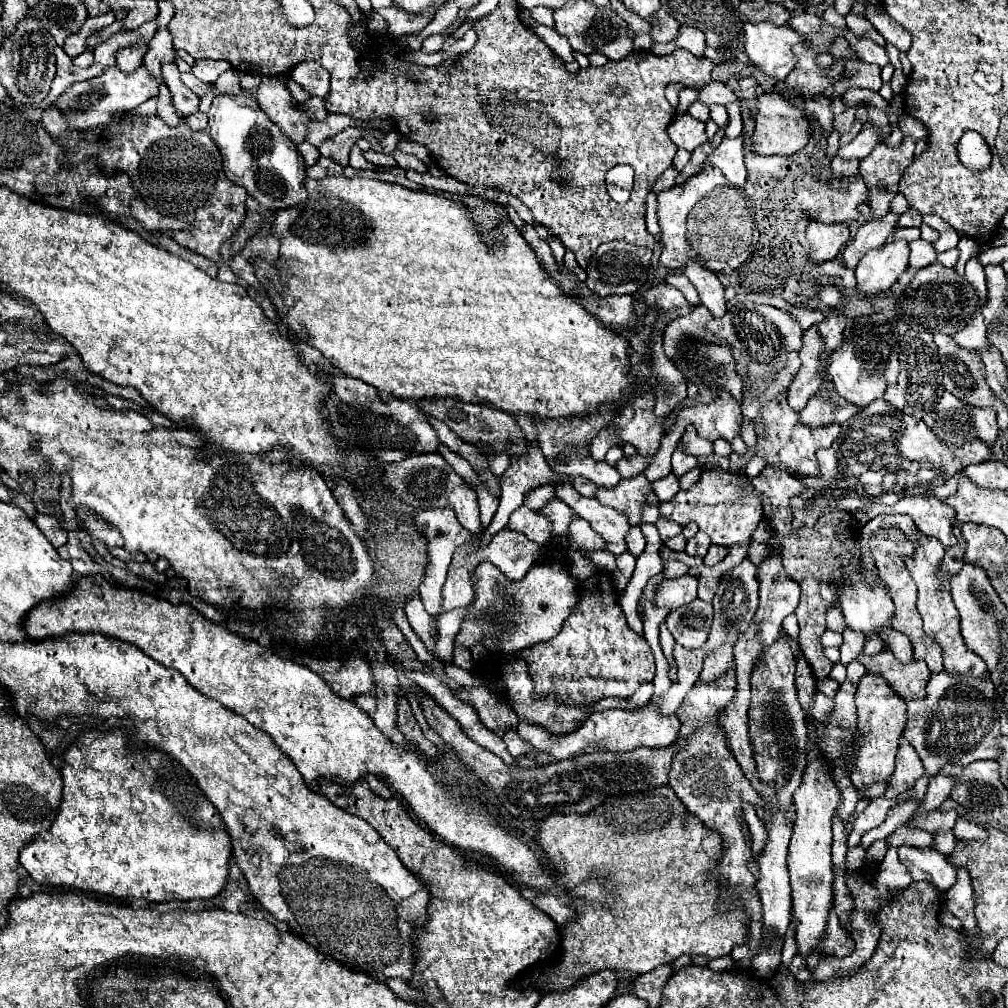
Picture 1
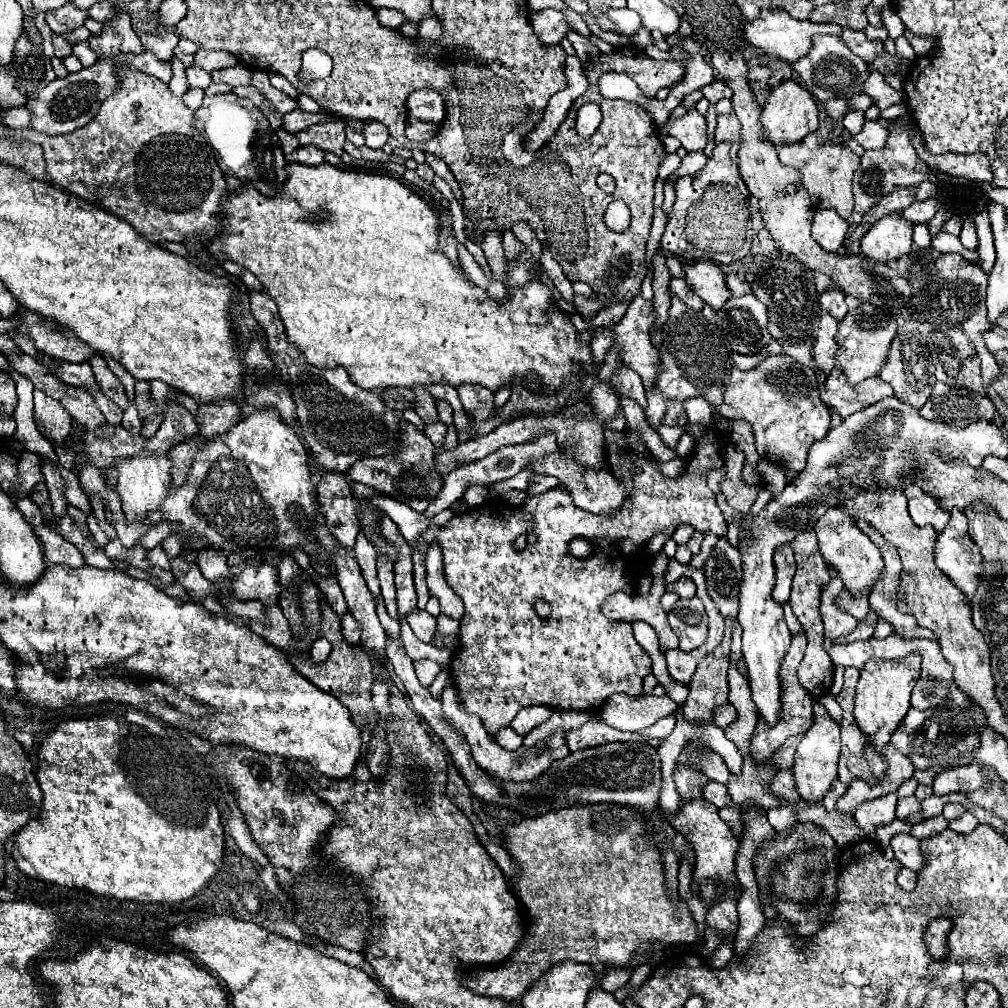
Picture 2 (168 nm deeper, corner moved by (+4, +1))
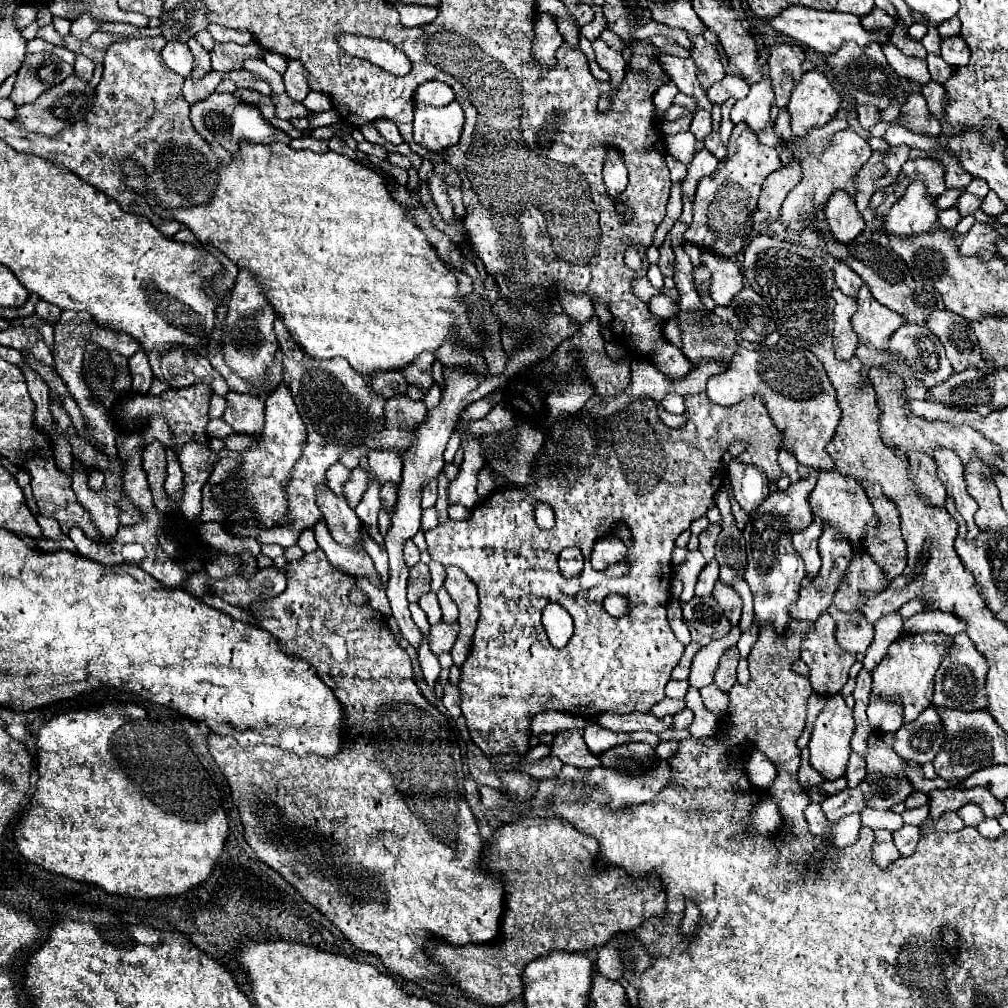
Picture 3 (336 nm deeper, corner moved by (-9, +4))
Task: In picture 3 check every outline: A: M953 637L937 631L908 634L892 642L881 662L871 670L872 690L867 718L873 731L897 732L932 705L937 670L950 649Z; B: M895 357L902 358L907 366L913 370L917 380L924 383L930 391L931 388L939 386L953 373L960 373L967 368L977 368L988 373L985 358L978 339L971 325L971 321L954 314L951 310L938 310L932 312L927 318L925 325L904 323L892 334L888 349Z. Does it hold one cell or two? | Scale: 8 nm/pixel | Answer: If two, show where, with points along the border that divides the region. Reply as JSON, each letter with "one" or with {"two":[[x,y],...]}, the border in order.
{"A":{"two":[[871,693],[886,699],[896,700],[902,708],[901,720],[903,723]]},"B":{"two":[[925,324],[939,340],[945,357],[954,372]]}}

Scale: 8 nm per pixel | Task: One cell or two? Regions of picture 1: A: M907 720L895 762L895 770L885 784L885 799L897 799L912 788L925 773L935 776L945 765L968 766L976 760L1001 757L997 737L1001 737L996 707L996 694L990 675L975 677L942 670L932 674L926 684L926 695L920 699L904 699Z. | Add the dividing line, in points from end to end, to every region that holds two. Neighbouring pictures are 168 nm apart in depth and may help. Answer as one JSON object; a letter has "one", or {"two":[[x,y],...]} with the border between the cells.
{"A":{"two":[[902,737],[915,750],[925,772]]}}

